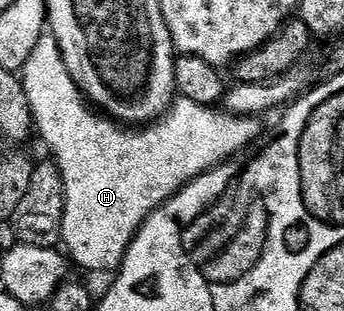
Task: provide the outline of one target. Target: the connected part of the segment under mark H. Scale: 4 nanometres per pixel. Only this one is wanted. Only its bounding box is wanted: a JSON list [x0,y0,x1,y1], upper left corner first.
[21,32,259,271]

